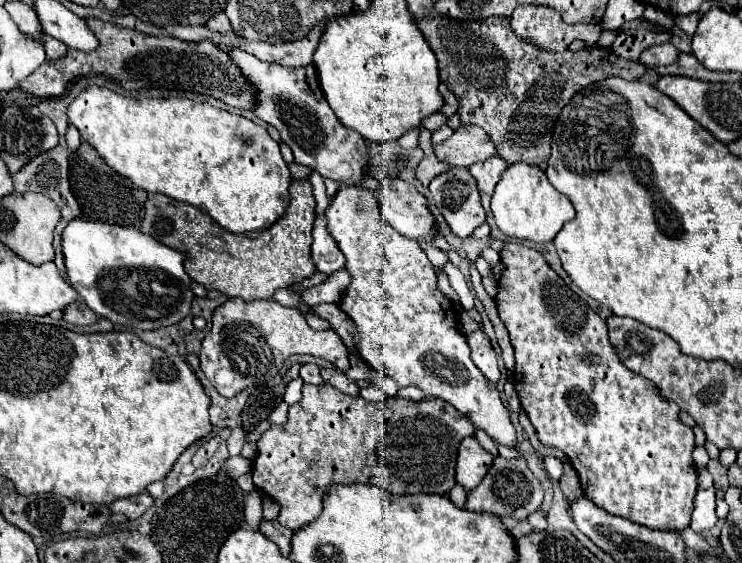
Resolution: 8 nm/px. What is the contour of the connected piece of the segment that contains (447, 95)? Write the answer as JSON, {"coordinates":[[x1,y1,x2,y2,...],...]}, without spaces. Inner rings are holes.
{"coordinates":[[441,84,439,88,441,88,443,98,445,98,445,108,443,108,441,112,443,112,443,114,447,114,447,116,453,116,453,114,459,110,459,100,453,96,453,92,451,92,445,84]]}

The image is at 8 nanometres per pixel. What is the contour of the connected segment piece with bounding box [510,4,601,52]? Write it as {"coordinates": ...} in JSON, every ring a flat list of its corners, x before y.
{"coordinates":[[529,4,519,5,511,16,511,26,515,34,539,50,553,50,553,52,565,52,569,50,569,44,577,38,585,40,587,46,597,44,601,26,569,26,561,20,561,16,555,10,549,10,545,6]]}

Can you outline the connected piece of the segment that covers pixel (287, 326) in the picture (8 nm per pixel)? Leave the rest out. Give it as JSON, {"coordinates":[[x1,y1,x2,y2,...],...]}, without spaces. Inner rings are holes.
{"coordinates":[[229,298,213,312,213,328,203,338,199,360,203,374,215,390,225,398,233,398,249,386,265,386,293,354,311,354,343,372,349,370,347,348,335,330,315,332,297,308,285,308,275,300,247,304,245,300]]}

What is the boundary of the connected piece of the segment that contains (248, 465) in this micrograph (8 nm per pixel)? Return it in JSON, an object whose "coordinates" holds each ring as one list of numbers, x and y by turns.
{"coordinates":[[235,456,235,458,229,458,223,466,223,472,229,474,231,478,237,478,237,476,243,476,247,472,253,470,253,462,243,458,243,456]]}

